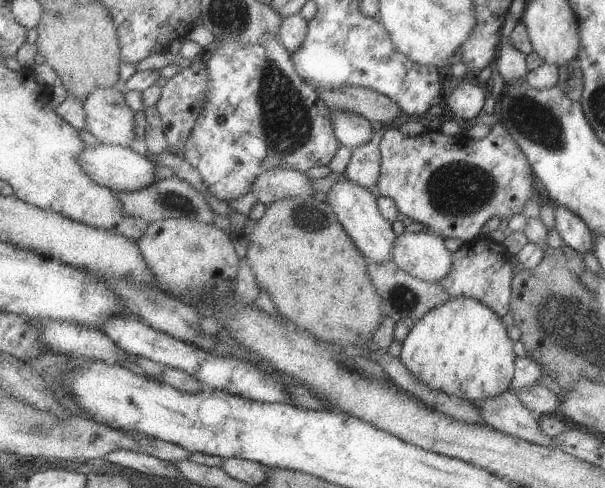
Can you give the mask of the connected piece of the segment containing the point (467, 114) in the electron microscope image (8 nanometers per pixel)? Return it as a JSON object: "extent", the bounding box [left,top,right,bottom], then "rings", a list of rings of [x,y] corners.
{"extent":[448,80,488,123],"rings":[[[462,80],[448,96],[448,106],[454,112],[454,118],[464,123],[472,123],[483,113],[482,106],[488,96],[488,91],[478,84],[470,84]]]}

